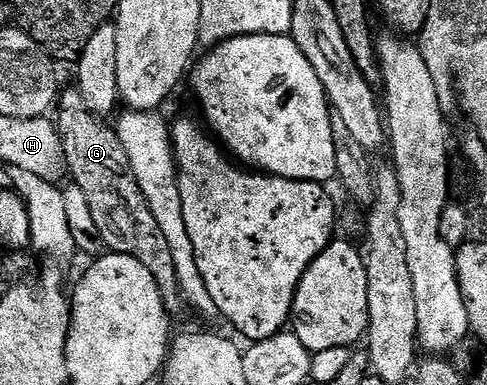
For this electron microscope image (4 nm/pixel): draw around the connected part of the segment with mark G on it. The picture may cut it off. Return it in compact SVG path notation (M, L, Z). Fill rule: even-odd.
M76 88L60 91L56 114L55 125L60 131L65 165L68 173L73 173L71 182L78 186L80 197L85 197L89 218L105 245L104 249L110 254L122 254L139 260L139 264L151 272L155 284L159 284L165 309L176 312L183 306L183 299L177 280L175 256L171 256L171 247L159 229L155 216L151 216L147 208L147 200L135 180L133 169L129 167L127 152L123 152L119 144L116 129L110 123L108 126L104 117L93 114L85 107L83 96Z

